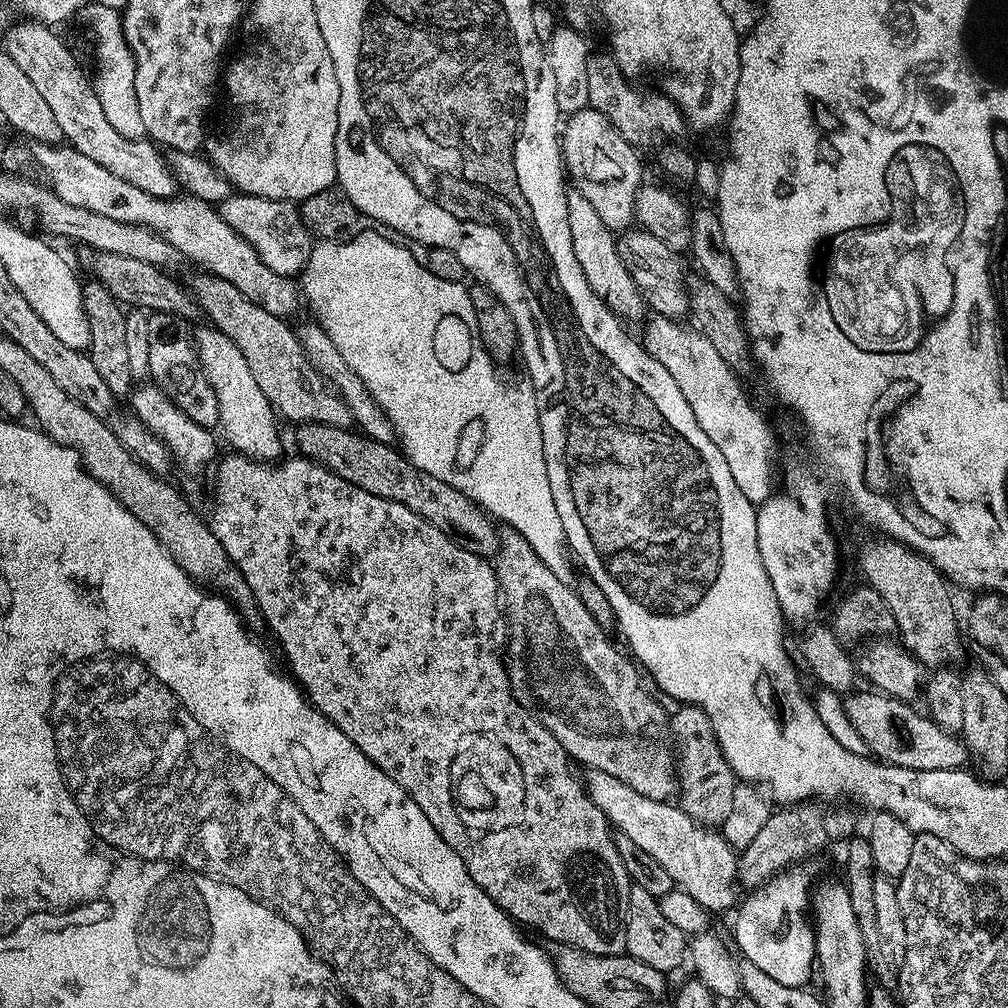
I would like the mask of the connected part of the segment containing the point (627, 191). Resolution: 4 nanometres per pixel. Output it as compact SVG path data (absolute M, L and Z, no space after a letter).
M590 107L571 113L562 124L560 155L571 183L572 180L576 183L573 184L575 191L581 192L590 202L590 206L594 206L594 211L601 216L602 222L606 222L610 231L614 234L629 231L636 220L635 198L645 179L645 177L643 178L644 168L640 165L641 153L633 148L630 142L626 142L626 138L622 138L622 134L618 134L618 130L612 125L610 118L606 118L606 114Z

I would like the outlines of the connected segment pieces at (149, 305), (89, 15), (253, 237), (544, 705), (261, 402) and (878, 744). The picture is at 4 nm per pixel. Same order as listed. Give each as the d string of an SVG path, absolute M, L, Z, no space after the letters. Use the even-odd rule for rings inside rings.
M81 247L80 260L93 272L95 279L110 294L119 300L121 305L131 306L136 310L147 310L149 313L166 312L175 314L185 321L201 319L202 313L196 300L192 298L191 291L184 288L172 276L167 276L163 267L150 262L138 262L138 258L126 258L126 254L110 254L109 252L97 252L94 248Z
M89 3L82 10L94 38L96 56L96 80L92 85L96 89L96 97L99 99L110 126L117 130L118 134L131 140L143 139L147 132L142 125L142 114L138 109L138 98L134 89L134 70L136 63L133 60L132 51L124 41L124 23L119 9L106 4Z
M233 194L221 201L218 211L222 222L226 222L230 230L242 234L242 238L254 246L258 258L262 258L270 270L290 277L303 273L304 264L314 247L314 237L304 225L299 207L293 201Z
M511 530L501 531L499 537L500 548L494 557L494 567L500 583L500 595L508 621L510 639L507 651L511 655L512 652L516 655L513 660L511 657L508 664L508 680L511 682L514 698L531 716L536 716L538 722L542 722L542 726L546 726L546 730L550 730L550 734L554 734L554 738L558 738L558 742L562 742L562 746L577 765L585 764L585 769L610 774L611 777L618 778L618 782L626 782L626 786L634 786L634 790L638 790L638 794L646 794L646 798L651 800L671 801L678 792L678 768L674 763L674 741L670 735L669 713L667 711L664 713L663 706L644 689L637 665L627 655L624 657L608 641L609 633L602 626L598 626L598 622L594 622L590 610L586 610L586 606L582 606L580 595L577 594L575 587L558 582L558 578L554 578L554 574L546 566L546 562L542 562L542 558L538 558L538 554L534 554L534 550L530 550L526 538L522 538Z
M203 326L194 332L196 358L200 369L206 374L210 386L214 390L214 398L218 398L219 431L224 431L233 453L248 456L251 460L276 462L281 459L280 434L276 430L277 413L269 404L266 394L258 387L254 374L250 374L250 366L246 358L242 358L242 350L226 338L218 329Z
M875 690L867 691L853 691L842 701L846 718L850 718L854 730L862 734L862 742L866 742L868 752L875 759L910 770L951 770L964 768L969 763L968 747L957 733L948 732L927 715L919 716L911 703Z

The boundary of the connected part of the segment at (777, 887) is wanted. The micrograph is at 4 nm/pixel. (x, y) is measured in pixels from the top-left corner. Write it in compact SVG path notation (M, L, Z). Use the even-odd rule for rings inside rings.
M793 866L761 884L738 908L736 944L740 947L739 955L754 962L754 966L770 974L770 978L782 982L782 986L802 988L809 983L812 972L814 976L816 933L806 911L813 888L812 876L804 866Z

